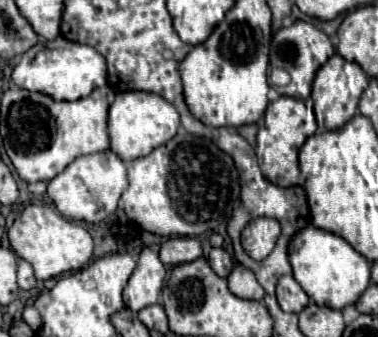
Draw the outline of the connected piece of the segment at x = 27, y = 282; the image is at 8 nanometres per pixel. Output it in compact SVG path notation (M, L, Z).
M23 259L17 261L17 283L19 283L19 287L25 289L25 291L31 289L31 287L35 287L35 283L37 283L31 265L29 265L27 261L23 261Z

